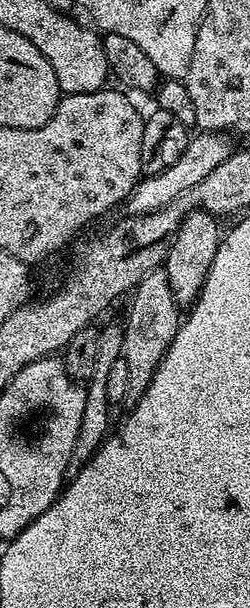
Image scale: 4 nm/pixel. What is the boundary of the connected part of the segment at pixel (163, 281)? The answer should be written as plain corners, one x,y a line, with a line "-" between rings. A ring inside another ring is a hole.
164,268
153,269
132,290
129,301
129,314
123,320
123,347
121,360
127,363
127,383
129,397
136,399
147,391
159,363
167,355
171,343
177,334
179,324
179,306
173,298
171,283
167,279

